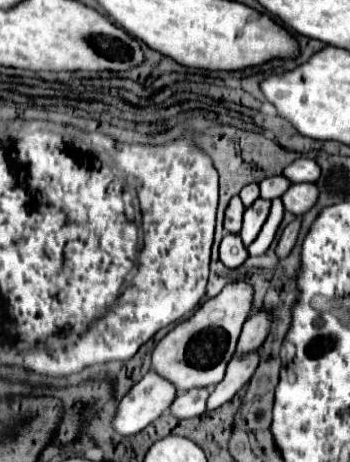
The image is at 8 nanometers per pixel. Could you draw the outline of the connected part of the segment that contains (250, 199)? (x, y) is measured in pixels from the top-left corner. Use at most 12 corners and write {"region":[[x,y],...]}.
{"region":[[248,184],[240,192],[246,208],[260,196],[258,184]]}

